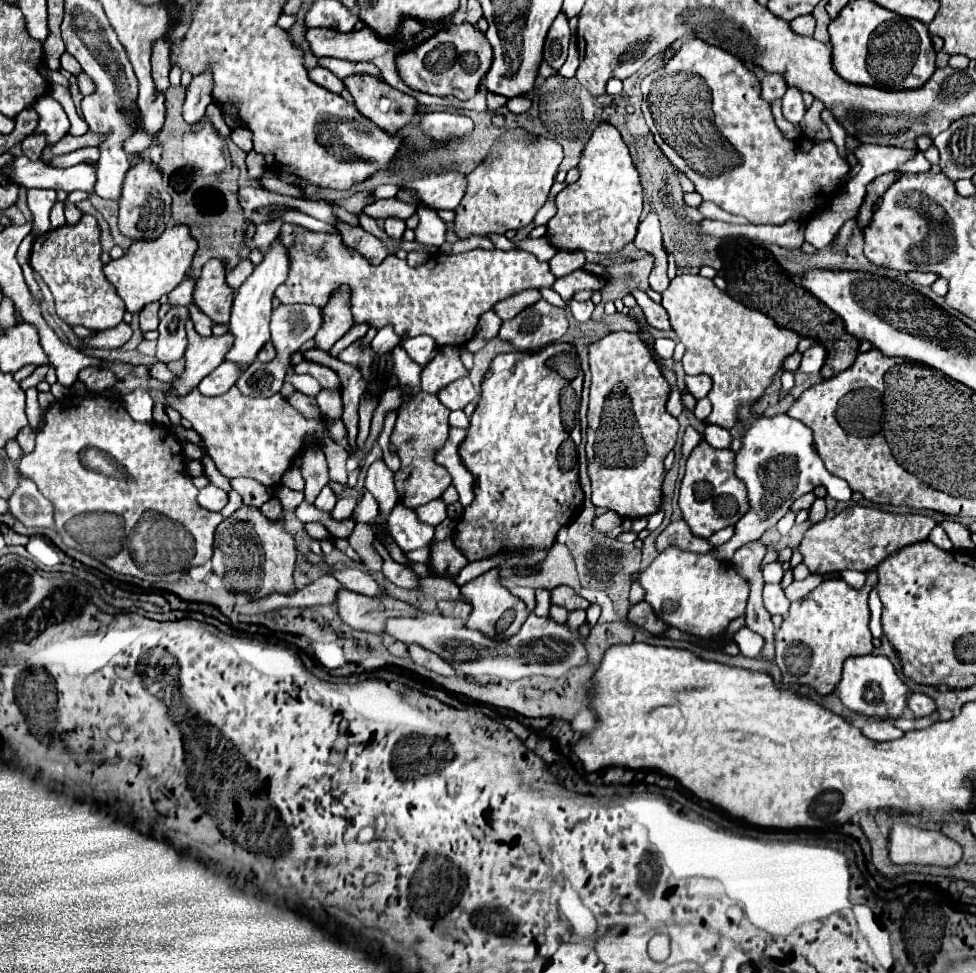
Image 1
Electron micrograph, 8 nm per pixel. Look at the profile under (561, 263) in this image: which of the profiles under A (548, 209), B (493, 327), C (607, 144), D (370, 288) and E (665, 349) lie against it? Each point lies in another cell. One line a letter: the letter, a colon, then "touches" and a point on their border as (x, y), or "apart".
A: apart
B: apart
C: touches (570, 251)
D: touches (550, 270)
E: apart

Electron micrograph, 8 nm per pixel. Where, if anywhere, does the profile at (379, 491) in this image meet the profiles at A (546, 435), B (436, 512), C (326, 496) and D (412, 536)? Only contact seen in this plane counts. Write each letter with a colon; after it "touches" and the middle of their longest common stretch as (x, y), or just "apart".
A: apart
B: apart
C: apart
D: touches (390, 509)

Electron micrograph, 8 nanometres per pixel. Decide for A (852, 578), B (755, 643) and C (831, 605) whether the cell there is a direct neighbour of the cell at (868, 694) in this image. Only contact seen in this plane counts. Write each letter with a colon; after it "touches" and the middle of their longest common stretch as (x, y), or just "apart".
A: apart
B: apart
C: touches (843, 664)

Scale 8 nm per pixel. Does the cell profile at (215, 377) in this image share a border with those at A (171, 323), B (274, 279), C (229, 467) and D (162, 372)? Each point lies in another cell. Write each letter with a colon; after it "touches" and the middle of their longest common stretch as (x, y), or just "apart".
A: apart
B: touches (235, 362)
C: touches (217, 394)
D: apart

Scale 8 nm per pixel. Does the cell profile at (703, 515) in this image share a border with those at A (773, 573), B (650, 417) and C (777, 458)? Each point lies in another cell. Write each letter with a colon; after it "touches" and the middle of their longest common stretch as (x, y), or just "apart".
A: apart
B: apart
C: touches (746, 488)

